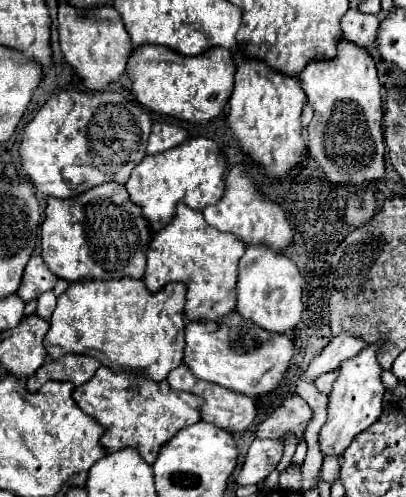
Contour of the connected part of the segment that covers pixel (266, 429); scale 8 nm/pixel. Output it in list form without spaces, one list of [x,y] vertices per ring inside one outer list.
[[[292,395],[276,407],[266,421],[262,421],[256,429],[256,439],[282,439],[286,431],[294,431],[298,441],[302,439],[304,427],[312,419],[312,409],[298,395]]]

